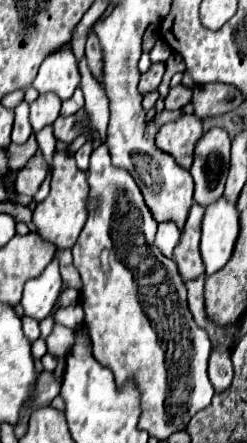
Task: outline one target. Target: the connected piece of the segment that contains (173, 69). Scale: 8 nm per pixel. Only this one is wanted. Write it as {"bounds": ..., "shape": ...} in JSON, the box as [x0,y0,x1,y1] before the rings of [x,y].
{"bounds":[158,52,184,98],"shape":[[[172,52],[172,54],[170,54],[170,58],[166,60],[166,74],[164,74],[162,84],[160,84],[160,88],[158,88],[162,98],[164,98],[164,92],[168,94],[168,84],[170,84],[170,78],[172,78],[176,72],[184,72],[184,60],[182,60],[182,56],[180,56],[180,54]]]}

